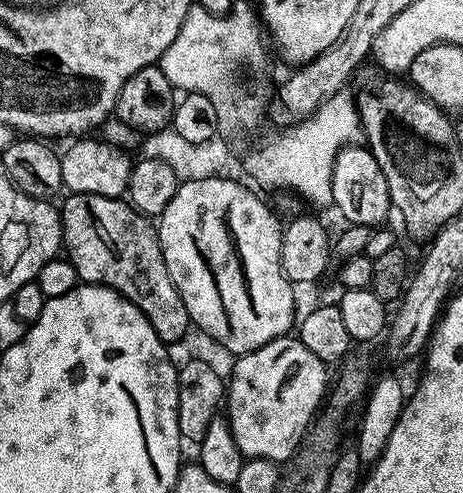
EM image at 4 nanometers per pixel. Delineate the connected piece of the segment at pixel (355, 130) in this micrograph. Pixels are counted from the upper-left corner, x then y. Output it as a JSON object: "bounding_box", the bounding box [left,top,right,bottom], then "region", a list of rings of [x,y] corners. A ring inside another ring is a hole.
{"bounding_box":[245,112,363,206],"region":[[[316,112],[309,118],[288,125],[276,138],[271,138],[260,150],[255,150],[245,158],[246,173],[255,177],[256,187],[264,186],[267,190],[283,188],[286,185],[296,190],[307,202],[315,206],[328,206],[333,203],[333,168],[337,156],[348,146],[354,146],[363,138],[363,127],[359,124],[358,113],[351,114],[327,114],[328,112]]]}

